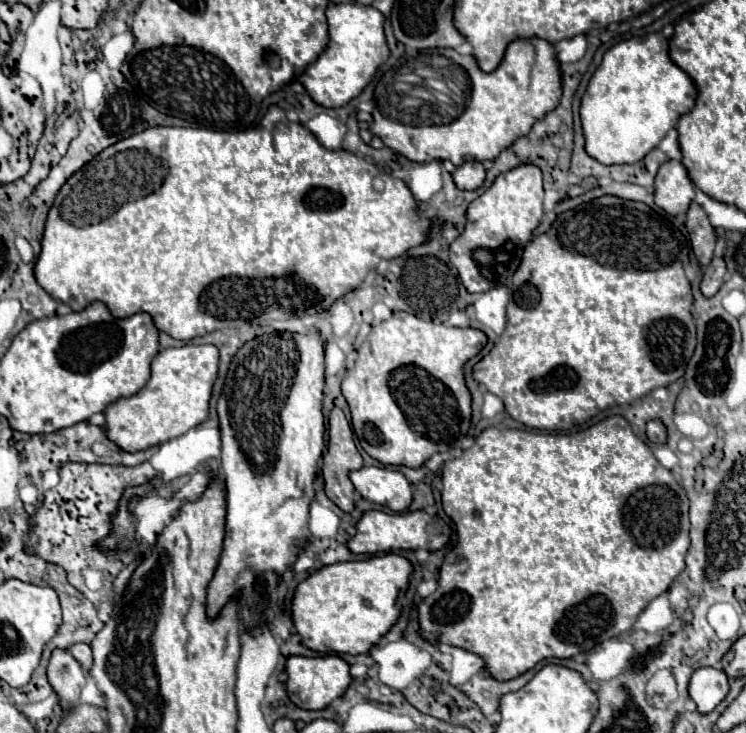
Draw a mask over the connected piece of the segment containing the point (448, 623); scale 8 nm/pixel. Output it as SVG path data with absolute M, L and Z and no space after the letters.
M608 417L588 429L582 429L574 435L546 435L546 433L530 433L522 429L484 429L474 445L466 449L458 459L446 461L442 467L442 507L446 515L456 523L458 541L446 555L440 567L438 589L426 597L418 609L420 613L420 629L422 637L432 643L448 643L454 647L462 647L482 655L486 669L494 679L508 681L514 679L536 663L548 657L568 659L578 653L590 651L592 647L626 633L636 623L638 615L644 607L664 593L676 575L684 569L684 557L690 547L690 521L688 521L688 497L680 483L674 479L672 471L664 469L652 449L634 435L630 423L620 417Z

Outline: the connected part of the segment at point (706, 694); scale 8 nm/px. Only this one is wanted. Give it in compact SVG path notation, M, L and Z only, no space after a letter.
M700 667L690 679L690 697L696 701L698 711L710 713L730 691L728 675L720 667Z

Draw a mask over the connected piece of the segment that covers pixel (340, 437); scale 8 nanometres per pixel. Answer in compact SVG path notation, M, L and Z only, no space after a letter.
M334 407L330 417L328 417L328 451L324 455L324 469L322 476L324 479L324 490L326 495L346 513L350 513L355 507L354 492L355 488L352 484L349 473L354 469L362 469L362 455L358 453L356 445L354 445L354 433L342 413L340 407Z

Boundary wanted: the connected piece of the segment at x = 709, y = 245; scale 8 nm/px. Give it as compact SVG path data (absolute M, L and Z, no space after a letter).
M694 201L690 203L690 209L686 213L686 227L690 233L690 241L692 241L692 249L700 261L700 265L708 265L714 253L714 229L708 221L708 215L704 213L704 209Z

